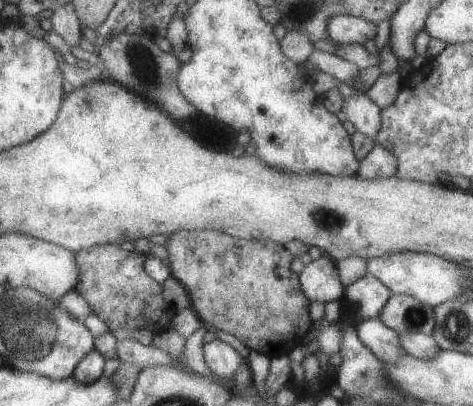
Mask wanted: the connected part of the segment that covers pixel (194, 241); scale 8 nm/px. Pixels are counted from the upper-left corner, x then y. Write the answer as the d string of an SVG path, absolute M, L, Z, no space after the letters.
M180 229L178 232L172 233L165 247L168 249L169 267L172 272L171 276L177 278L189 292L192 310L198 315L202 324L212 326L213 328L232 334L232 336L236 336L236 338L244 342L250 350L256 350L256 352L264 354L270 359L274 355L289 354L296 346L302 346L302 342L304 338L306 338L306 333L310 332L310 329L313 328L313 320L310 318L311 301L301 288L299 274L290 269L290 264L292 264L296 256L292 255L284 245L274 241L240 239L224 234L223 232L218 232L218 230L189 231L188 229Z

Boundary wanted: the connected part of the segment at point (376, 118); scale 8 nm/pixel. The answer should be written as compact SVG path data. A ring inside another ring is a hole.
M365 92L346 98L343 112L358 131L370 138L376 138L382 124L382 109L374 104Z

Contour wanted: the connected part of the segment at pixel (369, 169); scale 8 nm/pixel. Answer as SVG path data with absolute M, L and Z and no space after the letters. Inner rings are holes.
M375 144L374 148L370 150L370 154L367 154L366 158L359 161L358 173L366 180L397 176L396 157L384 146Z

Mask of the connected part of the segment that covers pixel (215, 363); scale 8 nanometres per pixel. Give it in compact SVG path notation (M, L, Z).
M220 339L204 342L202 348L208 368L218 379L234 380L234 374L248 362L230 344Z

